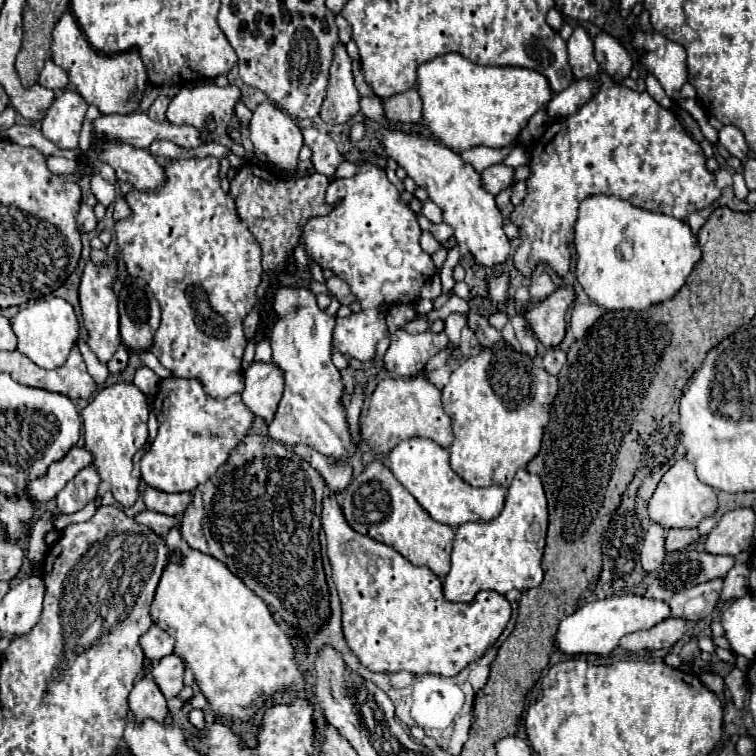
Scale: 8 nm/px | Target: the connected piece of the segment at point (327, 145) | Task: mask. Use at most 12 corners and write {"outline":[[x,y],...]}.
{"outline":[[304,128],[316,172],[332,180],[342,154],[334,140],[316,128]]}

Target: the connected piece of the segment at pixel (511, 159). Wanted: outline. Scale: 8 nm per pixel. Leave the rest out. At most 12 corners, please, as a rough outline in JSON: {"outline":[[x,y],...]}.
{"outline":[[526,148],[514,150],[502,160],[510,168],[524,166],[528,162]]}

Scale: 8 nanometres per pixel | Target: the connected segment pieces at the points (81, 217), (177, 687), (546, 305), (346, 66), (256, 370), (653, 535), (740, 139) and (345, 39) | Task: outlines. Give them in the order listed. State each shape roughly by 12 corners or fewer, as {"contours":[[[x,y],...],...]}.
{"contours":[[[82,204],[76,216],[80,234],[96,230],[96,216]],[[176,654],[152,668],[154,682],[166,698],[184,688],[184,662]],[[570,288],[530,304],[526,320],[538,340],[558,346],[566,330]],[[334,48],[320,118],[346,124],[358,112],[352,60]],[[252,362],[240,396],[270,424],[280,404],[282,372]],[[652,522],[642,544],[642,566],[652,572],[666,554],[666,528]],[[736,126],[720,130],[720,144],[746,162],[748,144]],[[336,16],[340,42],[348,44],[352,28],[344,16]]]}

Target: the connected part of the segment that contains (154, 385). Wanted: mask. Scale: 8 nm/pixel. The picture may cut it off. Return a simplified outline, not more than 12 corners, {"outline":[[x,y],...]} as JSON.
{"outline":[[146,366],[134,376],[134,386],[146,396],[158,392],[160,378]]}

